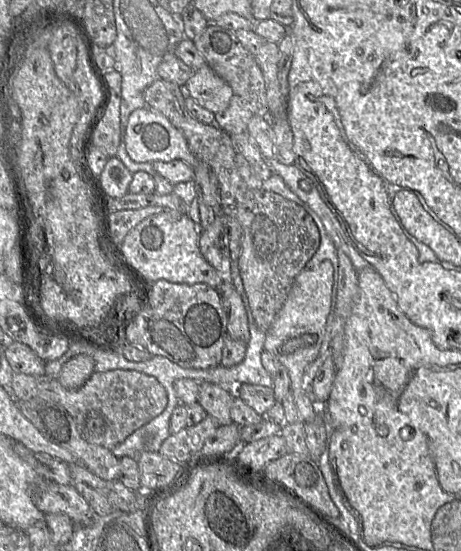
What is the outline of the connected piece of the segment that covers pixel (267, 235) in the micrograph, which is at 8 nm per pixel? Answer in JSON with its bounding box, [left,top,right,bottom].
[143,78,327,331]

